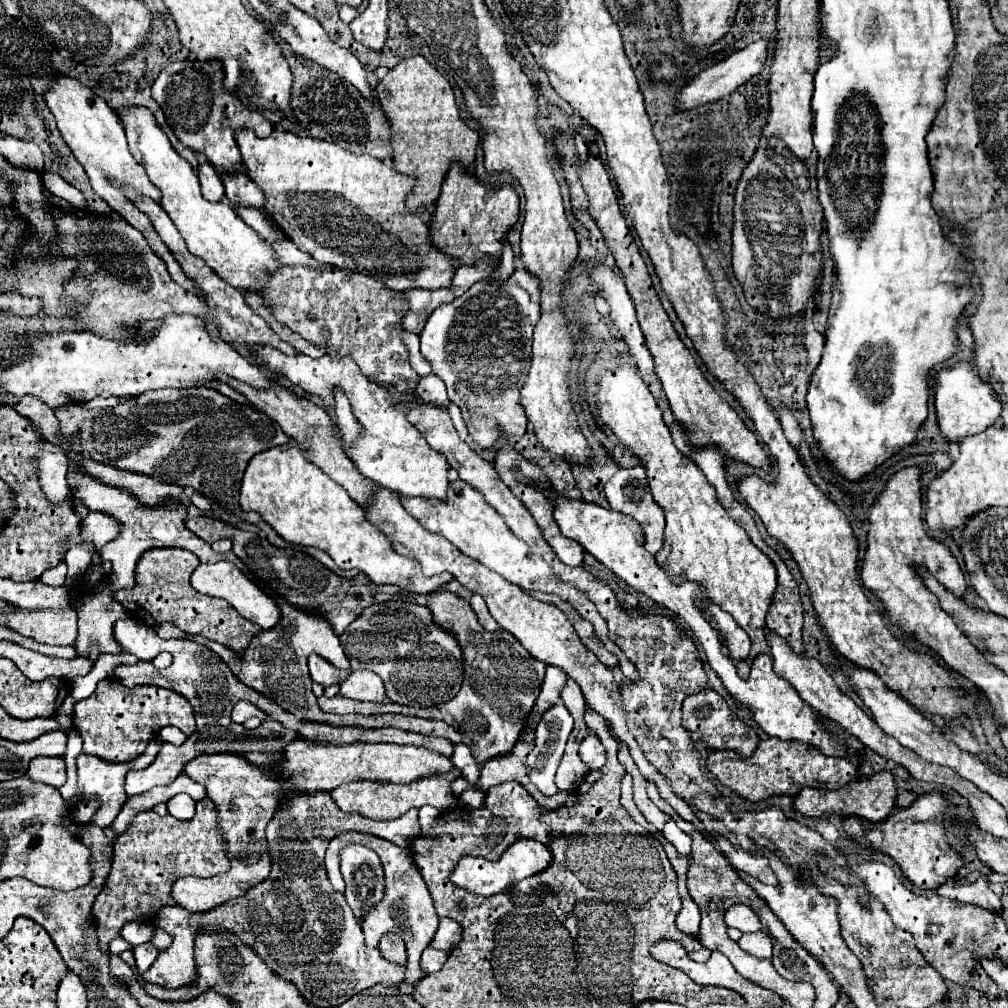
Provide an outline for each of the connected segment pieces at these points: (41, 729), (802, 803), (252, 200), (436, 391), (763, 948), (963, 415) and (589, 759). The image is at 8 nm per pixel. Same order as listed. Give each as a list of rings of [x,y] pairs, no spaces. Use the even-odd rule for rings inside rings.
[[[36,717],[30,721],[20,721],[20,727],[16,727],[16,723],[12,725],[12,741],[16,741],[16,743],[34,741],[40,735],[56,731],[56,729],[60,729],[60,725],[54,717]]]
[[[882,771],[866,781],[852,781],[848,785],[844,785],[838,791],[822,791],[822,789],[802,789],[796,799],[794,799],[794,811],[800,813],[802,817],[852,817],[858,815],[862,819],[868,819],[872,823],[884,821],[892,809],[894,809],[894,801],[896,801],[896,783],[894,777],[888,771]]]
[[[234,171],[232,175],[222,175],[224,187],[226,187],[226,197],[232,205],[248,205],[248,207],[256,207],[262,209],[266,199],[262,195],[262,191],[248,179],[246,173],[242,171]]]
[[[436,375],[422,377],[422,379],[420,379],[420,385],[418,385],[418,389],[416,389],[416,395],[418,395],[422,401],[432,403],[432,405],[438,405],[438,407],[448,407],[448,403],[450,403],[442,379],[438,379]]]
[[[764,931],[742,935],[742,939],[738,941],[738,945],[744,951],[748,951],[748,953],[752,953],[756,957],[762,957],[762,959],[770,959],[772,957],[772,939]]]
[[[956,363],[954,367],[936,373],[936,415],[944,441],[960,443],[964,437],[986,431],[1000,419],[1000,411],[1002,403],[998,395],[988,383],[980,381],[970,363]]]
[[[588,735],[580,743],[580,757],[590,769],[602,769],[606,763],[606,749],[596,735]]]

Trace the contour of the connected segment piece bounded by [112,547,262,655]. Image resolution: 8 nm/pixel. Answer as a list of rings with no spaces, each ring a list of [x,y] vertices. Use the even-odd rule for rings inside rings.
[[[172,547],[148,549],[142,553],[142,557],[136,563],[134,577],[138,585],[132,589],[118,589],[112,593],[112,597],[124,605],[124,609],[134,621],[140,621],[148,627],[154,627],[162,621],[170,621],[176,627],[180,627],[184,633],[204,635],[232,649],[236,655],[242,655],[244,649],[250,645],[252,637],[256,637],[262,629],[246,621],[224,599],[206,597],[194,591],[194,587],[190,585],[190,575],[198,565],[200,561],[186,549],[172,549]]]

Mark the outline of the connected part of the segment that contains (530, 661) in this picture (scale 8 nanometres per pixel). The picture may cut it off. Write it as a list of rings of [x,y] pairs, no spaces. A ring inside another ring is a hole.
[[[434,591],[428,595],[416,595],[416,603],[426,605],[434,613],[434,621],[442,625],[446,631],[454,633],[460,641],[460,647],[466,659],[466,671],[464,671],[466,679],[460,693],[454,697],[452,707],[444,705],[444,709],[436,709],[436,707],[418,709],[418,707],[402,707],[390,701],[384,701],[378,705],[378,703],[362,703],[362,701],[354,701],[354,699],[346,699],[338,695],[334,699],[320,697],[318,699],[320,709],[328,713],[338,713],[338,715],[400,713],[400,715],[412,715],[412,717],[424,717],[424,719],[442,719],[464,735],[462,743],[470,745],[472,755],[478,765],[484,765],[486,761],[494,757],[508,755],[514,749],[526,725],[526,719],[536,703],[546,665],[542,661],[536,661],[510,633],[502,629],[498,629],[496,633],[486,631],[478,623],[474,611],[470,611],[470,605],[462,597],[456,597],[454,593]]]

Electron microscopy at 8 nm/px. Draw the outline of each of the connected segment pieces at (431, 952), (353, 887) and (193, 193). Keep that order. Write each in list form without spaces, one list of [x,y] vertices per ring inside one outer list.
[[[426,947],[424,953],[422,953],[422,971],[428,975],[428,973],[436,973],[448,959],[448,951],[440,951],[440,949],[434,949],[434,947]]]
[[[348,845],[346,849],[342,849],[340,869],[342,869],[344,881],[346,881],[344,899],[350,905],[350,909],[354,911],[354,915],[358,919],[364,919],[368,915],[368,911],[384,897],[384,869],[382,869],[382,863],[380,863],[378,855],[374,851],[370,851],[368,847]]]
[[[126,107],[118,119],[128,137],[130,153],[134,159],[138,159],[138,163],[142,163],[148,179],[160,191],[158,205],[168,213],[184,237],[188,251],[200,257],[214,273],[222,275],[222,279],[236,289],[258,291],[262,285],[266,285],[270,281],[268,269],[276,269],[280,265],[280,261],[274,259],[270,243],[248,227],[226,201],[210,203],[202,197],[196,171],[174,151],[148,107]]]

